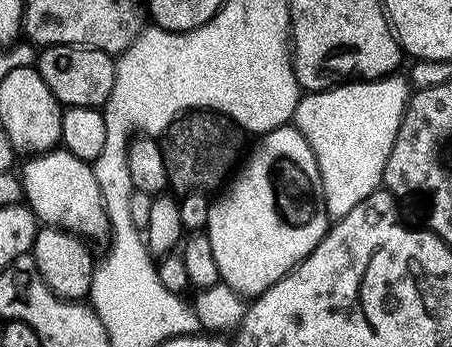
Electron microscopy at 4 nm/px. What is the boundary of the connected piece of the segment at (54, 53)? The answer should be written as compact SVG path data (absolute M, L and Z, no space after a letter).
M47 41L39 51L37 70L45 77L53 97L64 109L101 109L115 91L119 60L112 48L100 43L74 43L73 41Z

